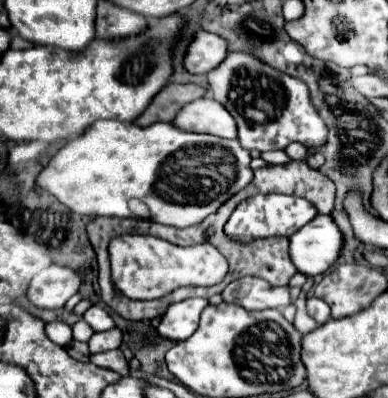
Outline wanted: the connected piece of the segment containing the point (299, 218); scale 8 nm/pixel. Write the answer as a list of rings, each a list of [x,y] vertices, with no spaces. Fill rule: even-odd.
[[[253,195],[237,205],[233,211],[233,217],[225,225],[225,233],[235,239],[249,243],[257,237],[273,237],[273,235],[285,235],[291,237],[297,229],[307,225],[317,215],[317,207],[301,197],[287,197],[287,195]]]

